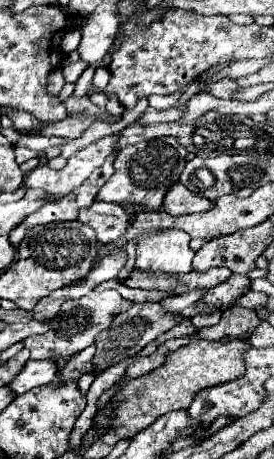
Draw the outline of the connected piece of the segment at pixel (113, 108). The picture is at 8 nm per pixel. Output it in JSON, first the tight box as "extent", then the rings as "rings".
{"extent":[99,89,125,116],"rings":[[[104,89],[99,90],[100,93],[103,93],[108,97],[107,102],[107,112],[113,116],[121,116],[125,110],[125,108],[120,104],[117,99],[117,96],[105,91]]]}

